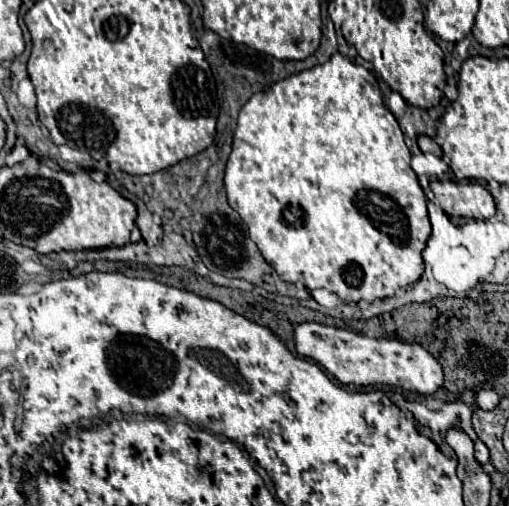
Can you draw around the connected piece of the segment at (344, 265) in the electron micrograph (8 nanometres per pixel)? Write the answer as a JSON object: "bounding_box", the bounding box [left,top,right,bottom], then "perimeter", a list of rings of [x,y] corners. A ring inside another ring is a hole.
{"bounding_box":[225,53,431,301],"perimeter":[[[335,53],[331,59],[323,65],[315,65],[307,71],[295,73],[287,79],[277,81],[269,91],[255,93],[239,111],[237,129],[233,135],[233,151],[227,159],[225,169],[225,189],[227,189],[227,201],[229,205],[239,213],[243,224],[248,229],[251,239],[257,243],[261,255],[265,261],[279,273],[279,277],[287,283],[303,283],[307,289],[325,287],[333,293],[337,293],[343,301],[367,301],[373,299],[385,299],[393,297],[401,287],[407,287],[415,283],[425,269],[423,263],[423,249],[427,243],[427,237],[431,235],[431,223],[427,217],[427,201],[425,193],[417,181],[415,171],[411,169],[411,153],[405,145],[405,135],[399,129],[397,119],[389,111],[389,107],[383,103],[383,95],[379,91],[377,79],[373,73],[369,73],[363,65],[357,65],[349,61],[349,57]]]}

